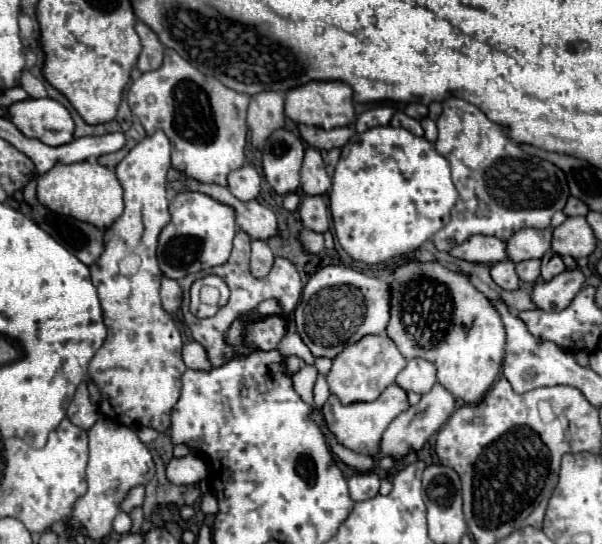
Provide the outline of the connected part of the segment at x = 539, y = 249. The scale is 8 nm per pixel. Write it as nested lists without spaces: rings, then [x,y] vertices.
[[[523,228],[521,232],[515,232],[507,242],[507,260],[519,264],[523,260],[541,258],[551,244],[551,228],[535,230],[535,228]]]

